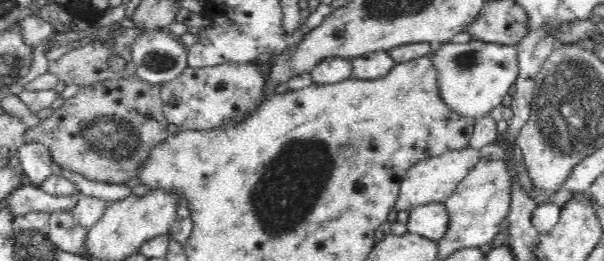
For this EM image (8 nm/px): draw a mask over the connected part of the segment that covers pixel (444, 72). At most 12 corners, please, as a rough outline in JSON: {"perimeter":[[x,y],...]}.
{"perimeter":[[444,43],[441,98],[478,120],[519,76],[517,46]]}

